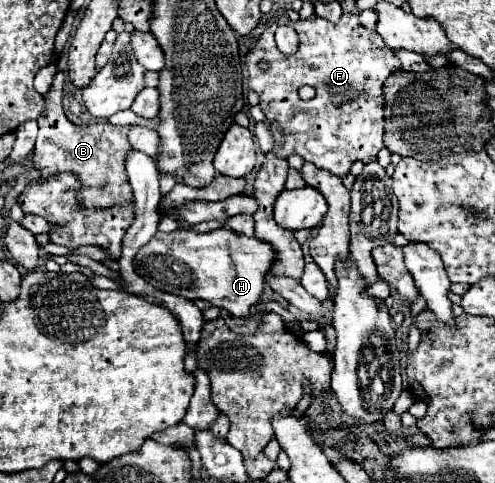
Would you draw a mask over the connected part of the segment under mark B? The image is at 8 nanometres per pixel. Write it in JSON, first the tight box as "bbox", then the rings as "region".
{"bbox":[32,70,134,210],"region":[[[58,70],[50,92],[44,96],[46,110],[38,118],[40,132],[32,156],[34,170],[38,170],[42,180],[60,172],[72,172],[80,182],[80,188],[76,192],[76,202],[80,208],[106,210],[134,204],[132,188],[128,184],[124,168],[126,156],[128,152],[132,152],[132,146],[128,142],[128,132],[132,126],[112,126],[108,122],[98,122],[90,126],[72,124],[62,112],[63,86],[64,72]]]}

